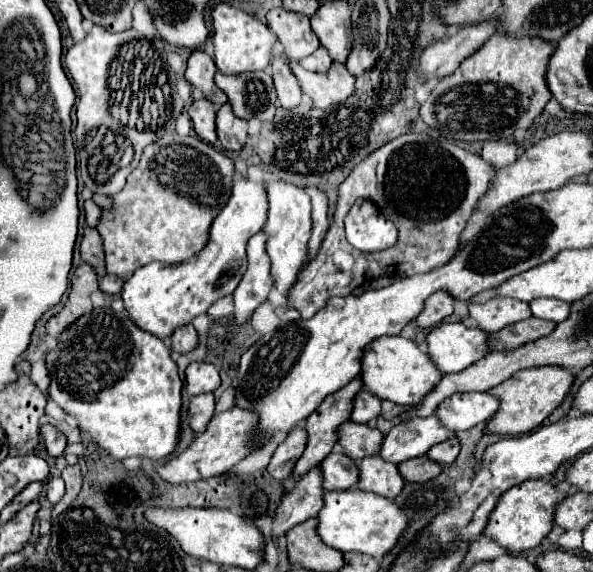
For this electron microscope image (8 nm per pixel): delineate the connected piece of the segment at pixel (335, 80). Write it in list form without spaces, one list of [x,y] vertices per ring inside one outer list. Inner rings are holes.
[[[334,63],[328,73],[310,73],[302,67],[292,67],[292,73],[296,75],[302,93],[306,93],[320,109],[342,103],[354,93],[356,79],[340,63]]]

